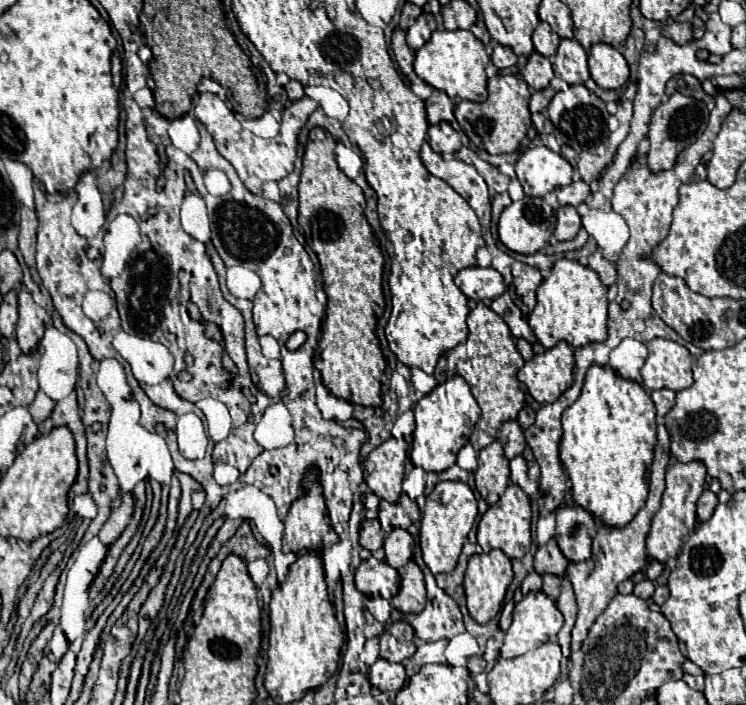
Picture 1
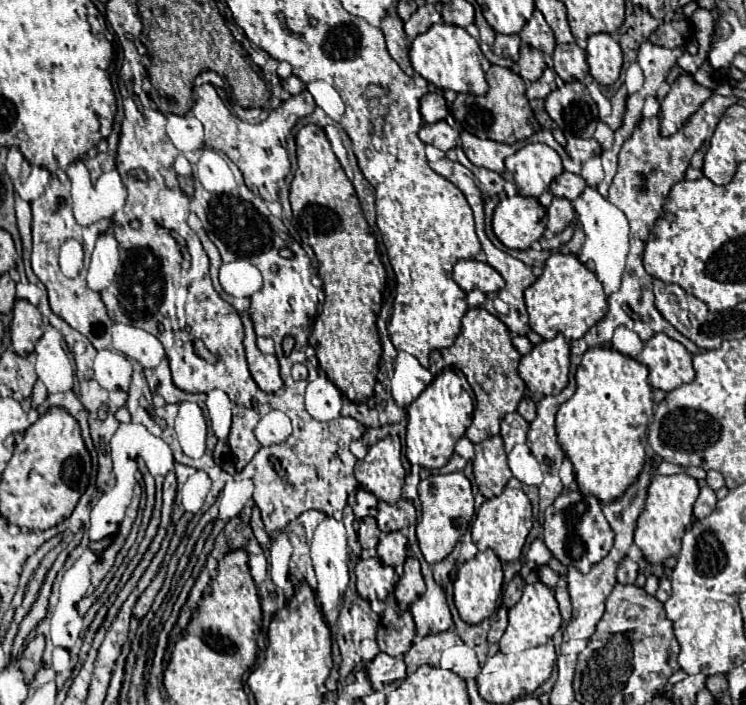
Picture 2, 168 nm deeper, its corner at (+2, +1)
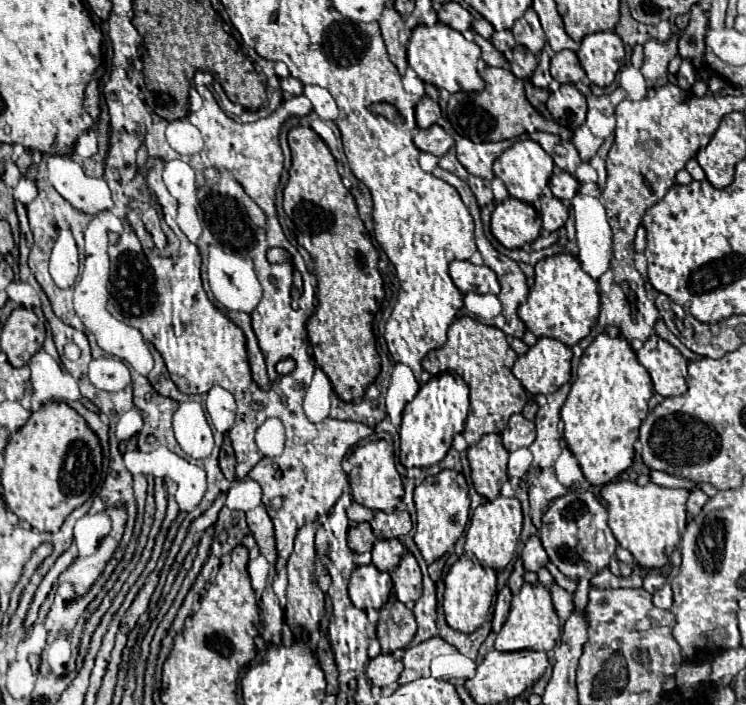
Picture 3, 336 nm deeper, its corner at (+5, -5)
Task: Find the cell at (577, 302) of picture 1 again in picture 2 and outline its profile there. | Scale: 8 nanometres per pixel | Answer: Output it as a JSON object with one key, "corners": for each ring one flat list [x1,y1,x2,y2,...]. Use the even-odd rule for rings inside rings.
{"corners":[[551,254,545,262,543,276,525,290,529,326,543,338,551,340,561,332,567,342,579,340,607,314,607,298,601,282,573,254]]}

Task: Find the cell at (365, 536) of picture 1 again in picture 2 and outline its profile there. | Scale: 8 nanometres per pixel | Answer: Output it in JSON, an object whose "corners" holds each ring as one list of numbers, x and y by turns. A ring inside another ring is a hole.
{"corners":[[367,516,363,520,359,520,359,530,357,530,359,544,367,550,373,550,379,542,379,528,377,528,377,520,373,516]]}

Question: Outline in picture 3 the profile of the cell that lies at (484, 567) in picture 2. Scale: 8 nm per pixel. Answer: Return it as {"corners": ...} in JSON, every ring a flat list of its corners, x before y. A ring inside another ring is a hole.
{"corners":[[460,556,454,566,450,568,450,572,446,574,444,578,444,584,446,584,446,590,444,590,444,616,446,616,446,622,452,630,458,630,458,632,474,632,478,630,488,614,490,614,490,606,496,598,496,592,498,592,498,586,496,586,496,572,492,568,484,568,480,566,478,562,466,558,466,556]]}

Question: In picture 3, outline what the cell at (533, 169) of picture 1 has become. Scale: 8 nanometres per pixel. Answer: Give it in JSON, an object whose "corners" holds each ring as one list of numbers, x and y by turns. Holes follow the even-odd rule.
{"corners":[[518,140,518,142,514,142,502,156,498,156,494,160,494,166,492,166,496,178,500,178,504,182,510,196,518,198,518,200,524,200,528,204,534,204,542,196,542,192,548,186,548,180,552,176,552,168,554,168,552,156,548,156,540,148,540,144,536,144,534,140]]}

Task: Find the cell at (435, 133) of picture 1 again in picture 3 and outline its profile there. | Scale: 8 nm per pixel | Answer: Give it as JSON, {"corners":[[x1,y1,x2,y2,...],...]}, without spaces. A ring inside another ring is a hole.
{"corners":[[432,126,426,130,416,130,414,132,414,144,422,152,430,152,434,156,444,156,454,146,454,140,450,134,444,132,442,126]]}

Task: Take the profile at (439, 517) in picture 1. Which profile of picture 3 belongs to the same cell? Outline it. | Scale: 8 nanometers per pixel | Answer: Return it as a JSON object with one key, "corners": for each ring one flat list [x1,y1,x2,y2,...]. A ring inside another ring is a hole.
{"corners":[[442,470,436,476,428,476,422,484,414,490,414,504,416,504,416,534,414,542,422,552,426,564,432,564,448,550,452,550,454,542,462,536,466,522,468,522,468,484,464,476,456,470]]}

